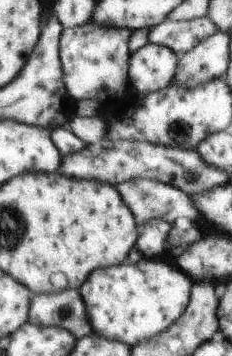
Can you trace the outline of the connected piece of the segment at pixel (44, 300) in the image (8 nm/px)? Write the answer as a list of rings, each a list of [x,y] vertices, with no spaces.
[[[72,288],[51,294],[33,294],[28,320],[37,326],[61,327],[76,339],[94,333],[82,296]]]

